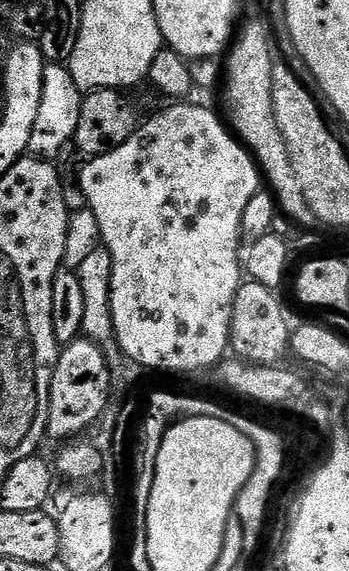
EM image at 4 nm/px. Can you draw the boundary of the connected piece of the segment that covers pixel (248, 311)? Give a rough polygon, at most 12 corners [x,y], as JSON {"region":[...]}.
{"region":[[248,279],[232,308],[230,349],[276,365],[290,353],[277,294]]}

